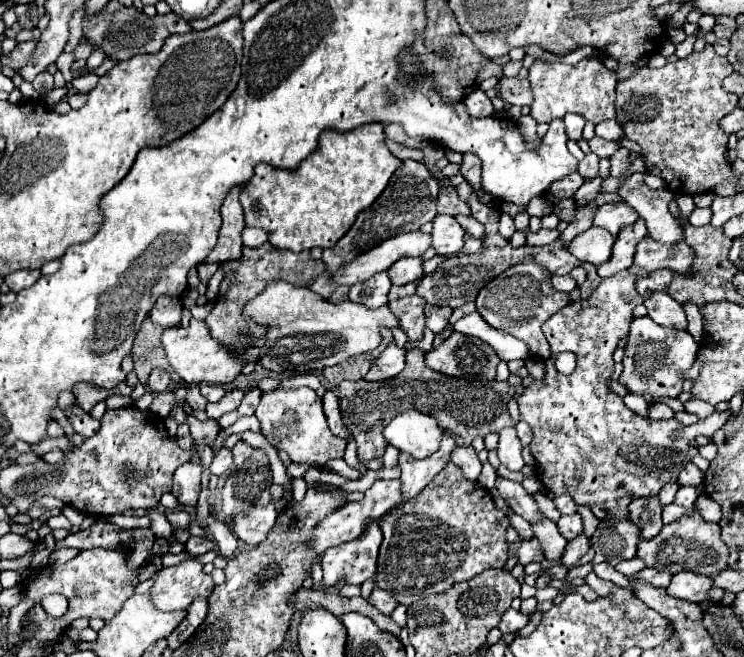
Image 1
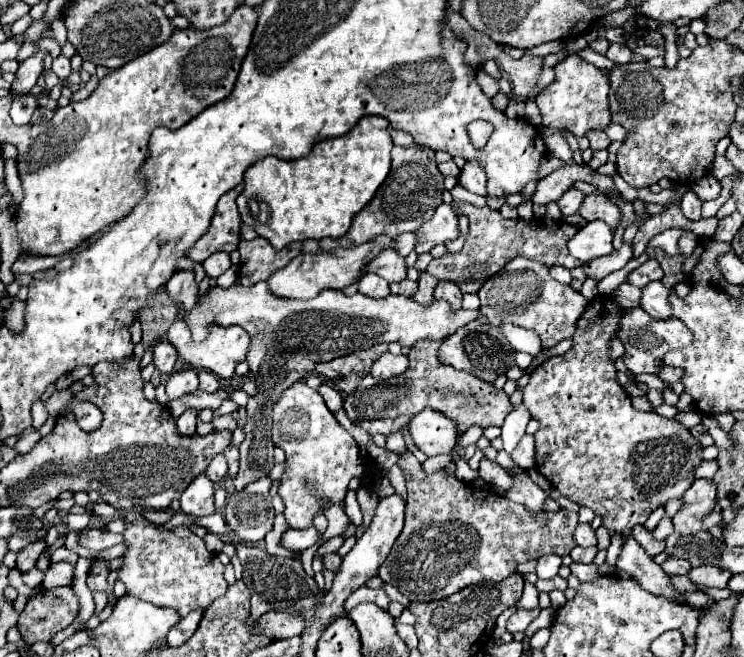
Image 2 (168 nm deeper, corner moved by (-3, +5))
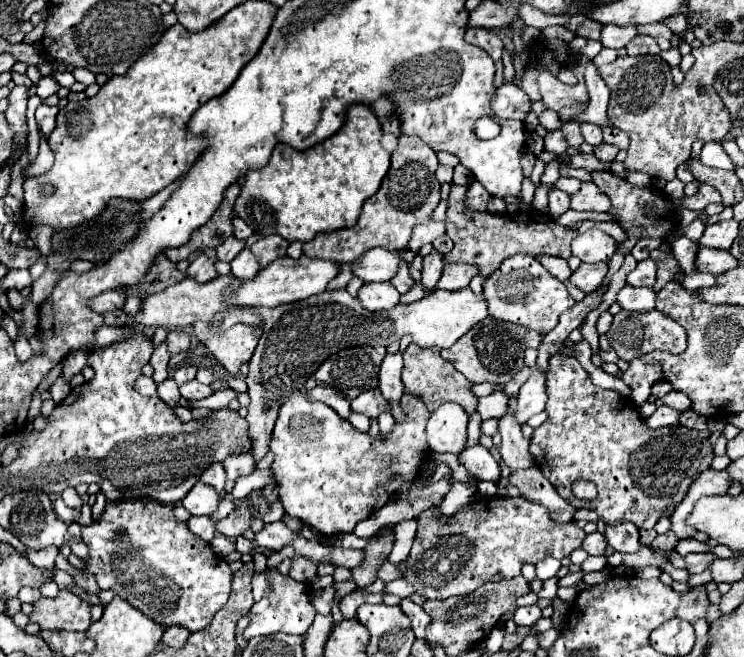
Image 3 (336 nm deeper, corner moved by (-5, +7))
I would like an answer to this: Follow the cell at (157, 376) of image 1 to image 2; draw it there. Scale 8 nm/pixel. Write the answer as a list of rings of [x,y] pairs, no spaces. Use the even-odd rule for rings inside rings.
[[[162,341],[154,347],[154,367],[162,373],[162,375],[170,375],[172,369],[174,369],[174,363],[176,363],[178,355],[174,353],[174,347],[170,347],[168,341]]]

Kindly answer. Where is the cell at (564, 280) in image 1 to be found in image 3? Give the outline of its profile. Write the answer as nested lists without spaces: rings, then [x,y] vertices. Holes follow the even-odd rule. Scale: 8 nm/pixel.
[[[542,255],[540,257],[540,263],[556,277],[556,279],[560,279],[560,277],[564,277],[564,281],[572,275],[572,271],[570,271],[570,267],[568,267],[568,263],[566,263],[566,259],[562,259],[562,257],[552,257],[552,255]]]

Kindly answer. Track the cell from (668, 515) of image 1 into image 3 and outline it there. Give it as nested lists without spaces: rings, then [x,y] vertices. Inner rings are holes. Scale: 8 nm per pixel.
[[[668,531],[666,535],[658,535],[654,541],[652,541],[652,549],[658,549],[658,551],[674,551],[678,539],[672,531]]]

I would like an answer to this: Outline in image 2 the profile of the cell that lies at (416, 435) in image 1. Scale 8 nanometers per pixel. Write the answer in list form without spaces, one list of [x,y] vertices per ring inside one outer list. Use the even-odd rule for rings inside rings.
[[[424,409],[406,425],[414,445],[428,457],[450,453],[456,445],[458,433],[454,423],[440,411]]]

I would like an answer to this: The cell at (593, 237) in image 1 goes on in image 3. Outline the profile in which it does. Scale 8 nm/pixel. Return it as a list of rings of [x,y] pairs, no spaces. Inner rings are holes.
[[[590,229],[572,241],[572,255],[576,255],[584,263],[610,261],[614,251],[616,241],[600,229]]]

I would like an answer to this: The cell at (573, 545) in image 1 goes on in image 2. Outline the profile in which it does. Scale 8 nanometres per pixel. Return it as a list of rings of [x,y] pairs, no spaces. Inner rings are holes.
[[[574,547],[572,553],[570,553],[570,557],[574,561],[578,561],[578,563],[592,563],[596,551],[598,551],[596,547]]]

